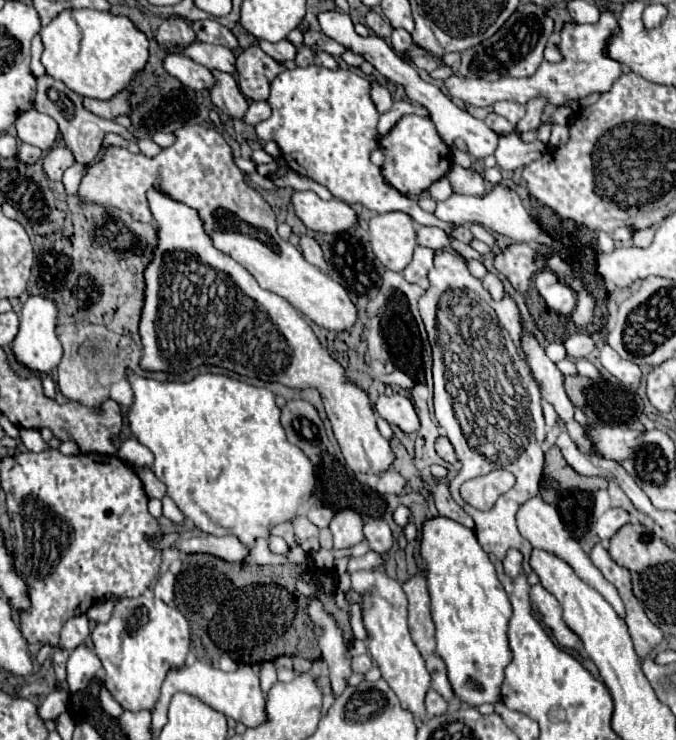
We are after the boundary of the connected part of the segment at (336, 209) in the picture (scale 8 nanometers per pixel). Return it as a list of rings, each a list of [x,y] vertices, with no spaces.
[[[297,191],[293,195],[293,207],[307,229],[319,233],[349,231],[359,223],[351,205],[339,199],[323,201],[313,191]]]

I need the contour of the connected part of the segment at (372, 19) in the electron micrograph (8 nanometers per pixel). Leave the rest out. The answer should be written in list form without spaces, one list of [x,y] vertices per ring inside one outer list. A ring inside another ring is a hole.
[[[369,11],[369,13],[365,15],[365,25],[367,25],[375,35],[379,35],[379,37],[383,37],[383,39],[391,37],[391,31],[393,31],[391,23],[389,23],[383,15],[379,15],[377,11]]]

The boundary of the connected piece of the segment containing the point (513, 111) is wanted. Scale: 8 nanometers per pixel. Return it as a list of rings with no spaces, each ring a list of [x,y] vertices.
[[[501,101],[501,103],[495,103],[493,105],[493,111],[497,115],[503,115],[505,119],[509,119],[515,125],[525,115],[525,105],[513,103],[513,101]]]

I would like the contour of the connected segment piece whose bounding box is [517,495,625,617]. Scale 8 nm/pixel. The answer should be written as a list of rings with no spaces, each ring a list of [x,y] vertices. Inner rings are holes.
[[[535,495],[535,497],[529,499],[525,505],[521,505],[521,509],[517,511],[517,527],[519,527],[521,535],[523,535],[533,547],[545,549],[545,551],[549,551],[549,553],[553,553],[553,555],[557,555],[557,557],[561,557],[563,561],[567,561],[567,563],[575,569],[575,573],[577,573],[587,585],[595,587],[595,589],[613,605],[613,609],[615,609],[621,617],[625,615],[625,607],[623,607],[623,601],[621,601],[617,589],[615,589],[609,581],[605,581],[605,577],[601,575],[601,571],[599,571],[599,569],[591,563],[591,559],[583,553],[581,545],[579,545],[575,539],[571,539],[571,535],[565,531],[565,527],[563,527],[563,523],[561,523],[561,517],[559,517],[557,509],[555,509],[553,505],[549,505],[549,503],[545,503],[545,501],[541,499],[541,495]]]

